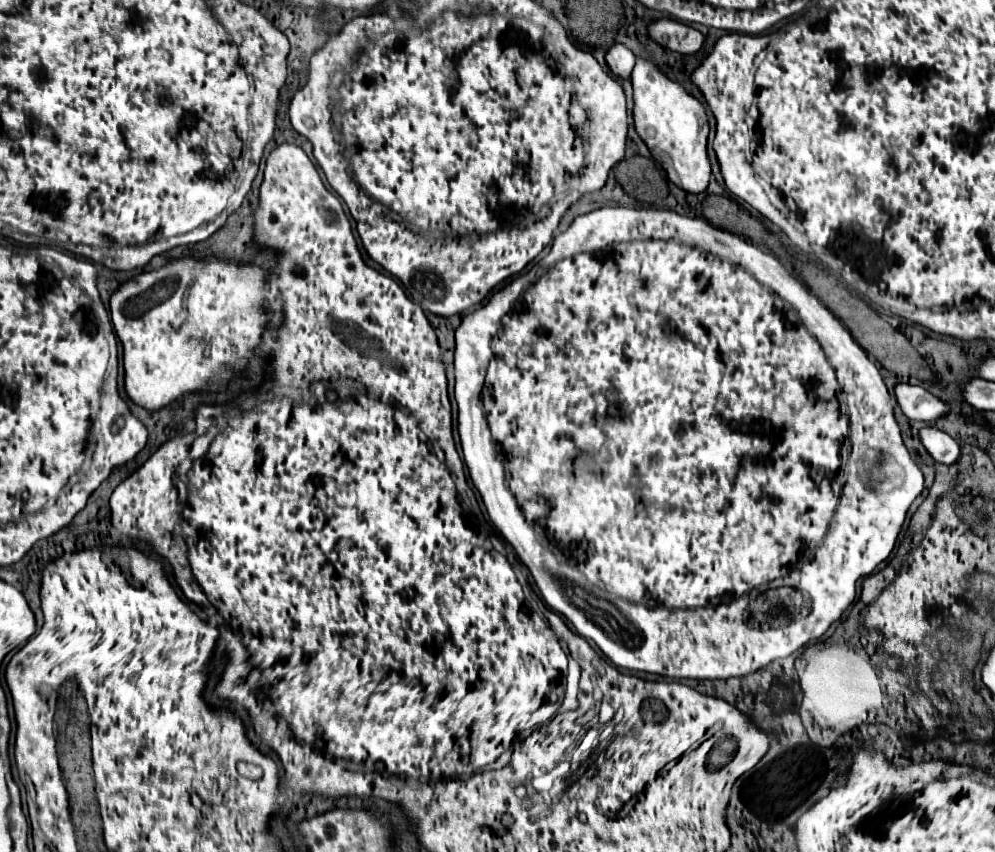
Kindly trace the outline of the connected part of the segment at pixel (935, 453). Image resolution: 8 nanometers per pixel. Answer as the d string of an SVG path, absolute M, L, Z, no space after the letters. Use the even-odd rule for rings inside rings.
M923 428L921 430L921 442L927 448L927 452L941 464L955 464L961 458L959 444L945 432L937 428Z

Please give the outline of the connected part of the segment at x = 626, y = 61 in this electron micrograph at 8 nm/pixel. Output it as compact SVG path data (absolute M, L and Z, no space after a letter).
M619 42L613 44L605 52L605 60L607 60L607 64L609 64L613 74L623 76L623 78L631 76L631 70L633 70L633 64L635 64L635 56L625 44L619 44Z

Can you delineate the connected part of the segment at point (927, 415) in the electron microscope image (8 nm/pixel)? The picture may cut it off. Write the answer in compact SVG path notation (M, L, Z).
M897 384L895 386L897 402L903 410L903 414L909 420L921 420L921 422L935 422L951 414L951 406L943 402L941 398L933 396L921 386L911 384Z

